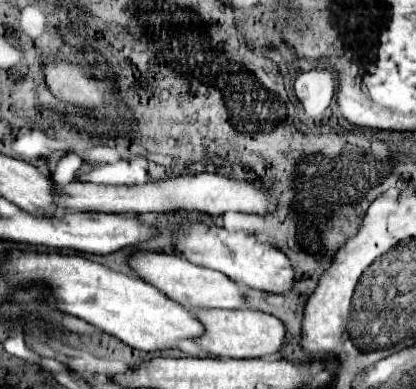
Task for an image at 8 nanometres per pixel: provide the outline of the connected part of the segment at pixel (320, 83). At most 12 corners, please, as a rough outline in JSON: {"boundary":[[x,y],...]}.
{"boundary":[[326,68],[300,74],[294,92],[308,118],[324,114],[336,90]]}

